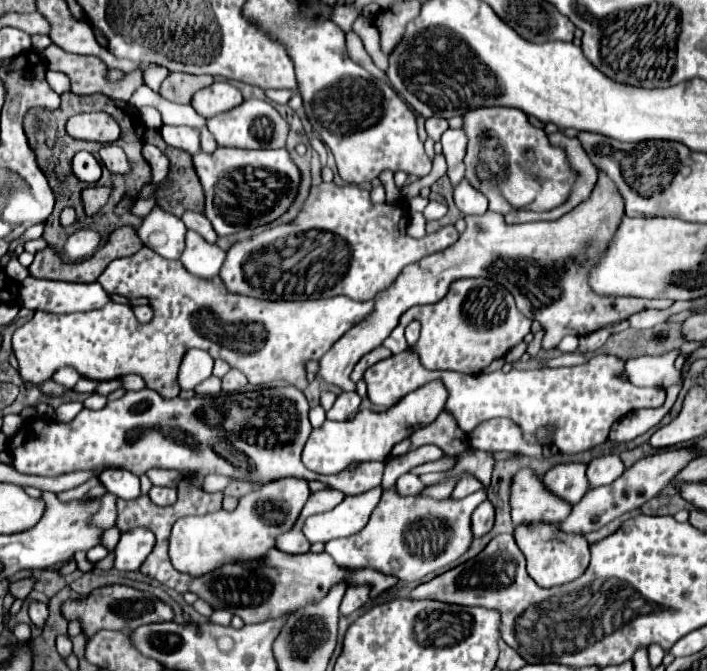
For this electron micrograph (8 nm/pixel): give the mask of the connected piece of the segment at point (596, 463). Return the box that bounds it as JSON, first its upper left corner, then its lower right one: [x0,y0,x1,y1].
[588,454,626,488]

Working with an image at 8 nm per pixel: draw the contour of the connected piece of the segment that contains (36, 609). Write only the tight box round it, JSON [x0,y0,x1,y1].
[28,600,48,626]

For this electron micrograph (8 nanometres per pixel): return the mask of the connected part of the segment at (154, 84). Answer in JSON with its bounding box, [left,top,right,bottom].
[144,64,168,92]

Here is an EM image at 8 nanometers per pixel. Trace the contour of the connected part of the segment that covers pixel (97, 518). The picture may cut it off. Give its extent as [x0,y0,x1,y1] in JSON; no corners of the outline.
[92,494,116,530]

